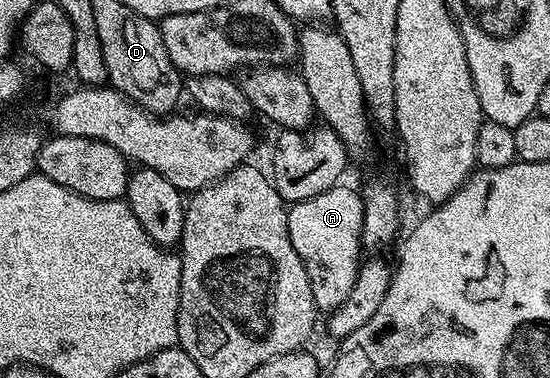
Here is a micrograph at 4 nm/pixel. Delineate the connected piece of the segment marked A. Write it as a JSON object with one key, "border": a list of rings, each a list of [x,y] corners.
{"border":[[[339,185],[308,201],[293,204],[286,216],[292,249],[296,249],[296,253],[300,253],[300,261],[304,261],[314,303],[319,312],[337,311],[348,293],[352,293],[352,285],[356,285],[358,268],[364,258],[364,205],[361,194],[355,188],[353,191],[350,187]]]}

